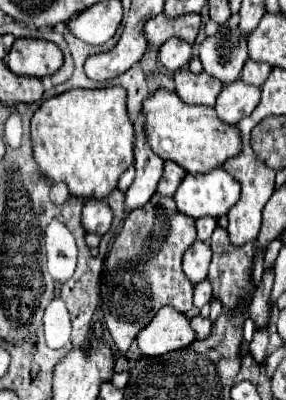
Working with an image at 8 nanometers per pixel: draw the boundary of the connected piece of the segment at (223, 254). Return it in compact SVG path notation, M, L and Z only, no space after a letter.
M216 226L210 246L212 246L212 252L214 252L210 272L208 272L208 280L212 284L212 296L222 302L224 314L240 312L244 318L248 318L248 308L250 308L250 302L252 302L252 294L256 290L254 274L252 274L252 270L254 270L254 244L242 246L242 250L234 250L234 246L230 246L226 228Z

